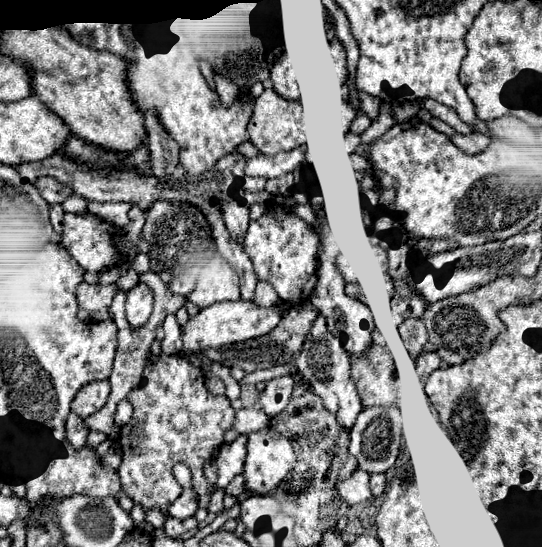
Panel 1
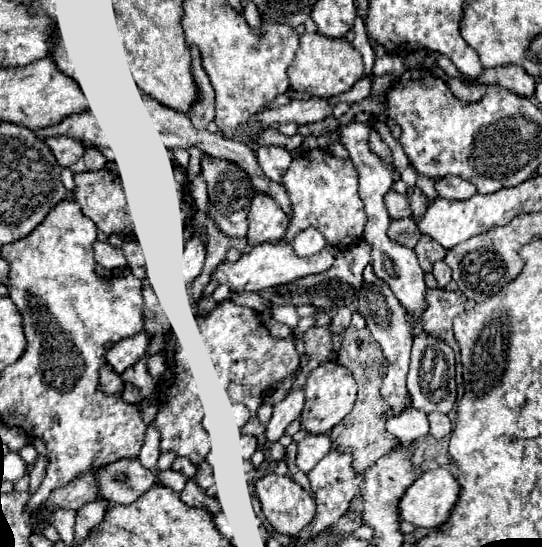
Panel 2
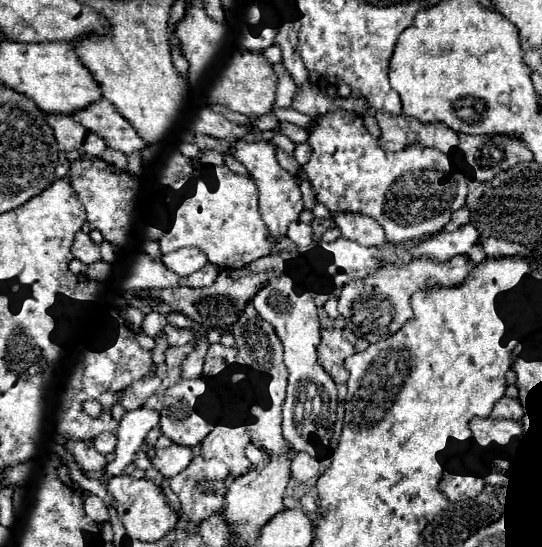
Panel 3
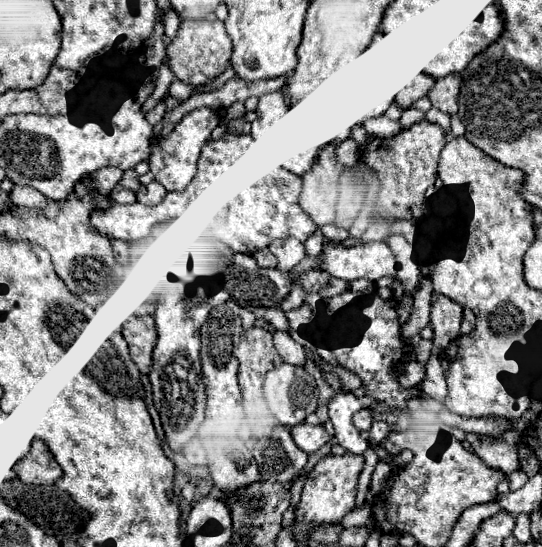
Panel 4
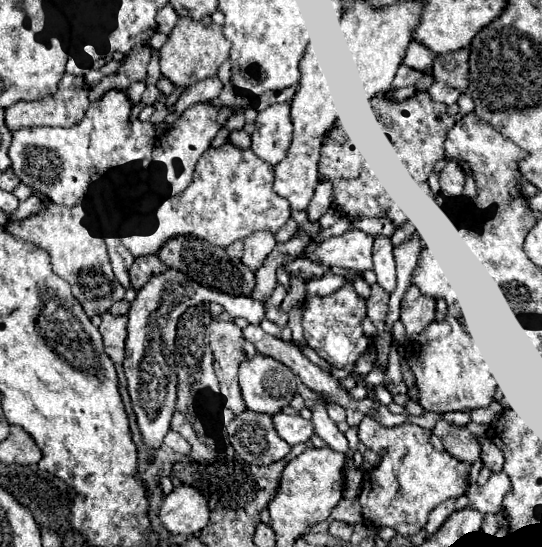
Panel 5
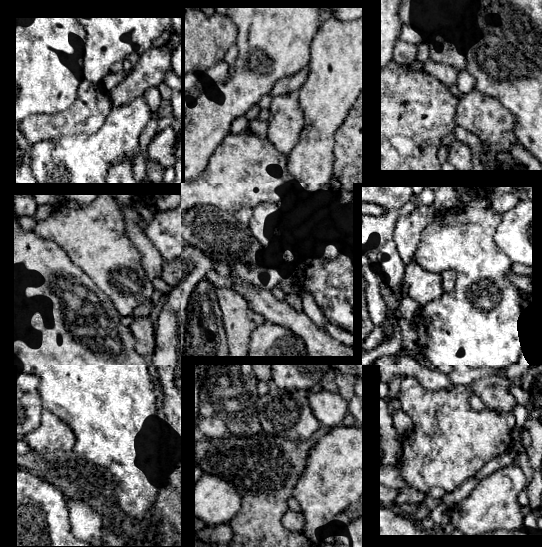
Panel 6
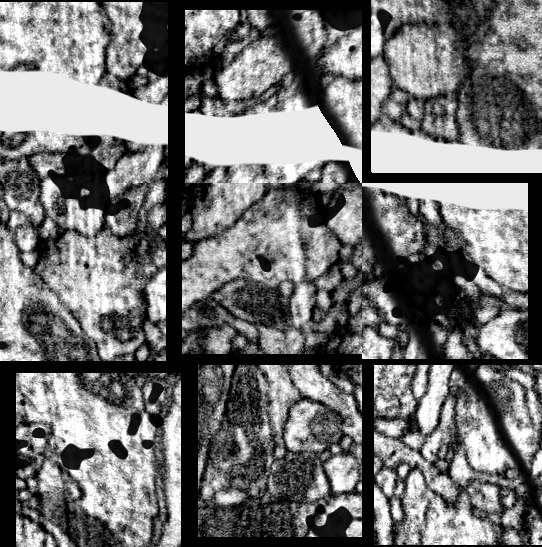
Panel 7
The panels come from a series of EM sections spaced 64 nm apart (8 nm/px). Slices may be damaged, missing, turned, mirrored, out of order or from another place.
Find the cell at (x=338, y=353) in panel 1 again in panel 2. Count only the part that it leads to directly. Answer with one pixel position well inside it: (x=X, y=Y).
(x=384, y=316)

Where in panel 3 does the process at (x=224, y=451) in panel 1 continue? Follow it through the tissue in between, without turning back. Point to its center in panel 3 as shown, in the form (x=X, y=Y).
(x=132, y=429)

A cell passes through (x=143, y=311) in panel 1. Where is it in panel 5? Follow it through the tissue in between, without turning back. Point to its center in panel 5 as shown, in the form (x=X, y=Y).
(x=384, y=266)

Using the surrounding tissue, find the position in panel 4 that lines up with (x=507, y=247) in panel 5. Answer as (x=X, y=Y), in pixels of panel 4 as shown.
(x=498, y=268)

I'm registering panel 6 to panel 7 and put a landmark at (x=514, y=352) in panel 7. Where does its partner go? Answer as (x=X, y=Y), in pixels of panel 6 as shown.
(x=525, y=253)

